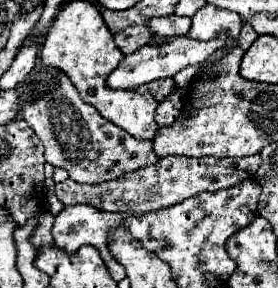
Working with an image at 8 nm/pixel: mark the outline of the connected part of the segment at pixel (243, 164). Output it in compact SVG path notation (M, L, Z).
M260 155L242 157L242 159L216 159L216 157L164 157L156 165L148 165L146 169L138 169L136 173L126 173L116 181L106 181L104 185L80 185L72 179L56 183L56 197L68 205L92 205L104 211L124 211L124 213L150 213L158 211L184 199L200 193L200 191L216 191L228 189L244 179L252 179L262 163Z

